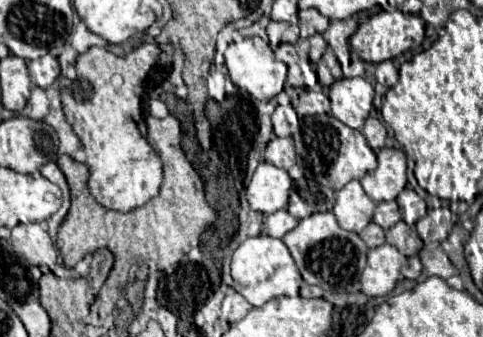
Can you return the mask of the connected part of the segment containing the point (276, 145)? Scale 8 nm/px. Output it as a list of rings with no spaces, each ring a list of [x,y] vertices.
[[[274,137],[272,141],[268,141],[264,159],[280,169],[290,169],[296,163],[296,151],[294,151],[292,137],[284,137],[284,139]]]

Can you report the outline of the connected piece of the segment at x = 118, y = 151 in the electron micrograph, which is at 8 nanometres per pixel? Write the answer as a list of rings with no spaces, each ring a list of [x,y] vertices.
[[[144,43],[124,57],[116,57],[104,47],[92,47],[76,59],[78,75],[64,91],[66,121],[70,121],[86,151],[90,193],[106,209],[128,213],[160,191],[162,163],[146,139],[146,123],[140,109],[142,83],[156,65],[158,55],[160,47],[156,43]]]

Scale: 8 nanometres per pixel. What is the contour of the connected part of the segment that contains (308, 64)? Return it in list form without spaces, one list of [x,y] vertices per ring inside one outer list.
[[[300,39],[296,44],[284,43],[275,51],[278,60],[288,67],[287,82],[292,87],[314,89],[318,83],[316,63],[310,61],[310,41]]]

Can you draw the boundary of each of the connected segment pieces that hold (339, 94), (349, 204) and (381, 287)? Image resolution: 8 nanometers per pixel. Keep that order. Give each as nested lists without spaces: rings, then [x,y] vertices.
[[[362,61],[361,67],[354,67],[356,76],[334,81],[330,87],[330,103],[332,103],[332,115],[340,119],[344,125],[352,129],[360,129],[372,109],[372,95],[374,87],[365,79],[365,67]]]
[[[350,181],[336,191],[336,205],[332,211],[342,229],[360,233],[372,221],[374,207],[376,203],[368,199],[360,181]]]
[[[384,243],[378,249],[368,251],[368,263],[360,277],[362,293],[368,297],[388,295],[400,279],[402,255],[392,245]]]

